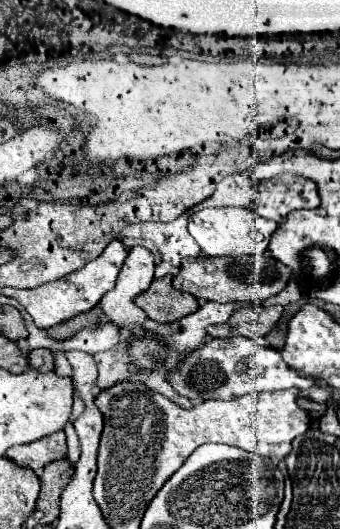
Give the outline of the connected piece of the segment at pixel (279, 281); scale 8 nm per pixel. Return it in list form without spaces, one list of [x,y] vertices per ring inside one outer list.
[[[270,252],[260,256],[240,256],[240,258],[210,258],[200,256],[198,260],[184,260],[178,276],[172,286],[176,290],[188,292],[198,300],[214,300],[214,302],[260,302],[270,296],[282,292],[288,282],[294,278],[292,268],[272,258]]]

